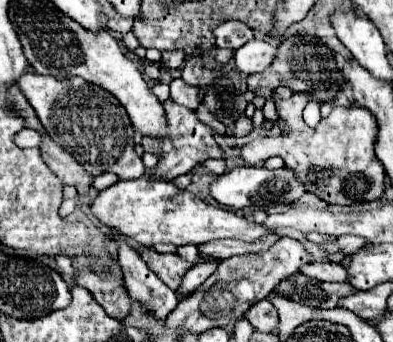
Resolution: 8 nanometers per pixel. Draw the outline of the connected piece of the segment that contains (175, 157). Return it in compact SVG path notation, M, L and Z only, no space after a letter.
M171 98L163 104L163 108L165 108L165 122L167 122L165 136L161 136L159 140L155 136L143 136L143 142L141 142L145 152L155 154L157 160L159 160L157 166L151 168L149 178L153 178L153 180L173 180L181 174L191 172L197 164L201 164L209 158L225 160L225 152L219 148L219 144L211 136L211 128L205 126L193 110L175 104Z

